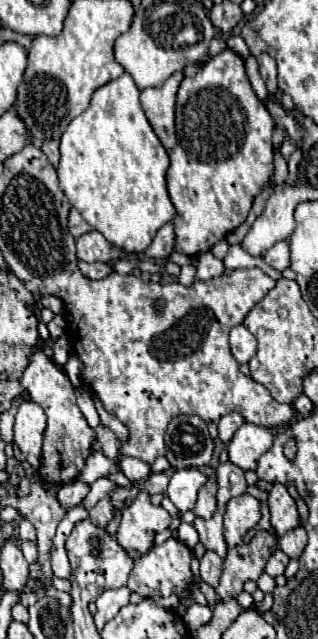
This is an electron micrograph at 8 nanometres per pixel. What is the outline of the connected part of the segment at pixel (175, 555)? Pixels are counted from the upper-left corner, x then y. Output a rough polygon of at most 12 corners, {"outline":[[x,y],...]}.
{"outline":[[176,538],[134,562],[128,590],[188,596],[190,550]]}

